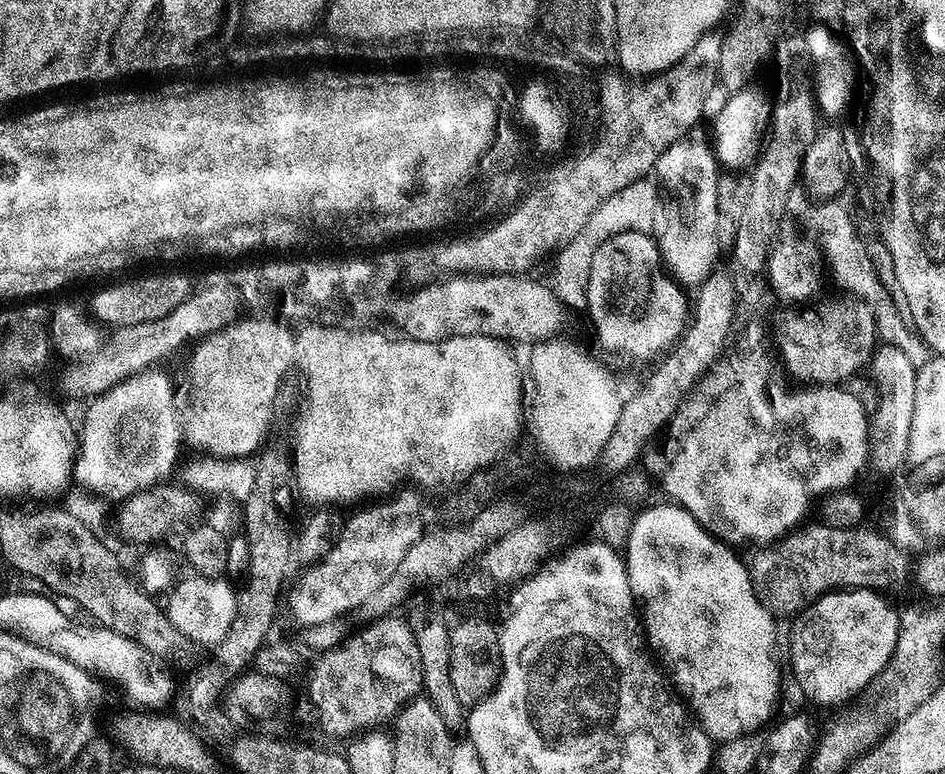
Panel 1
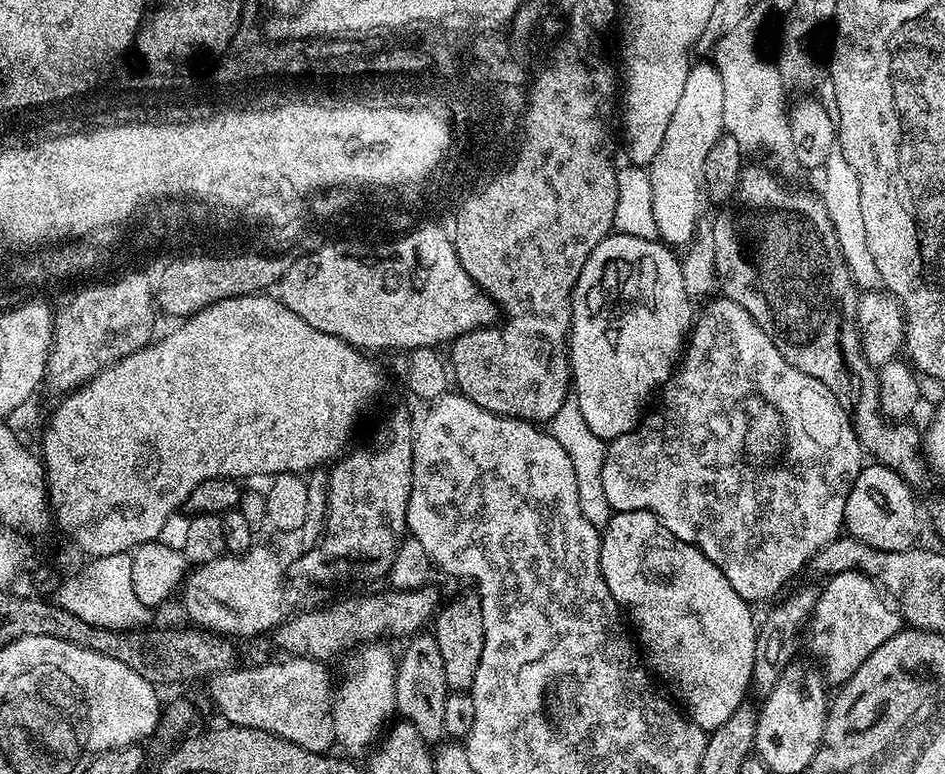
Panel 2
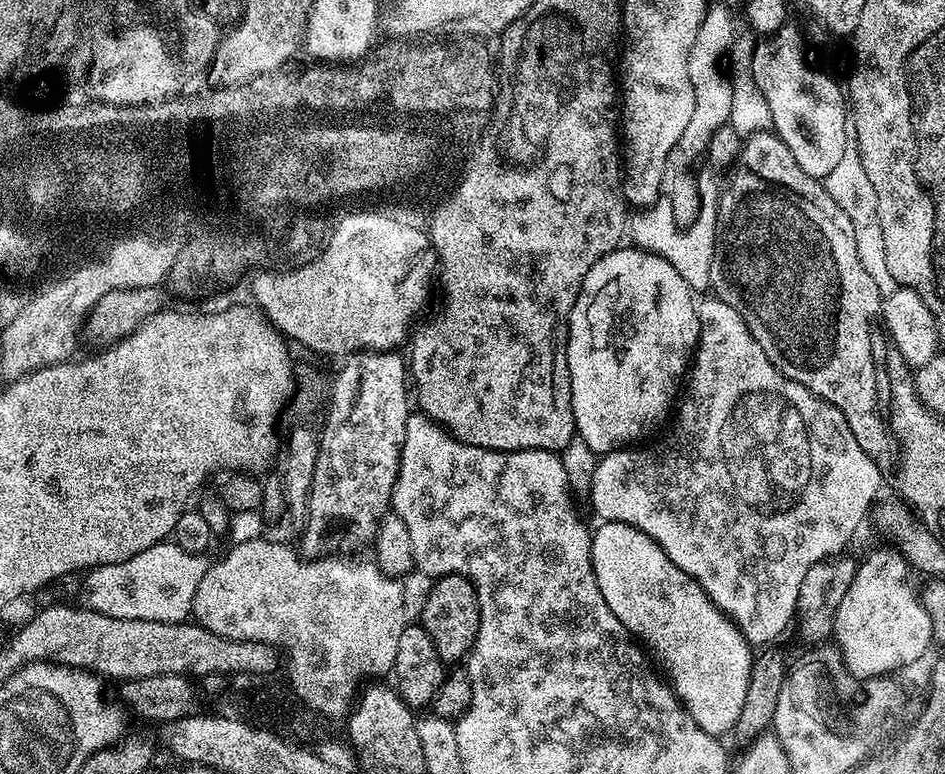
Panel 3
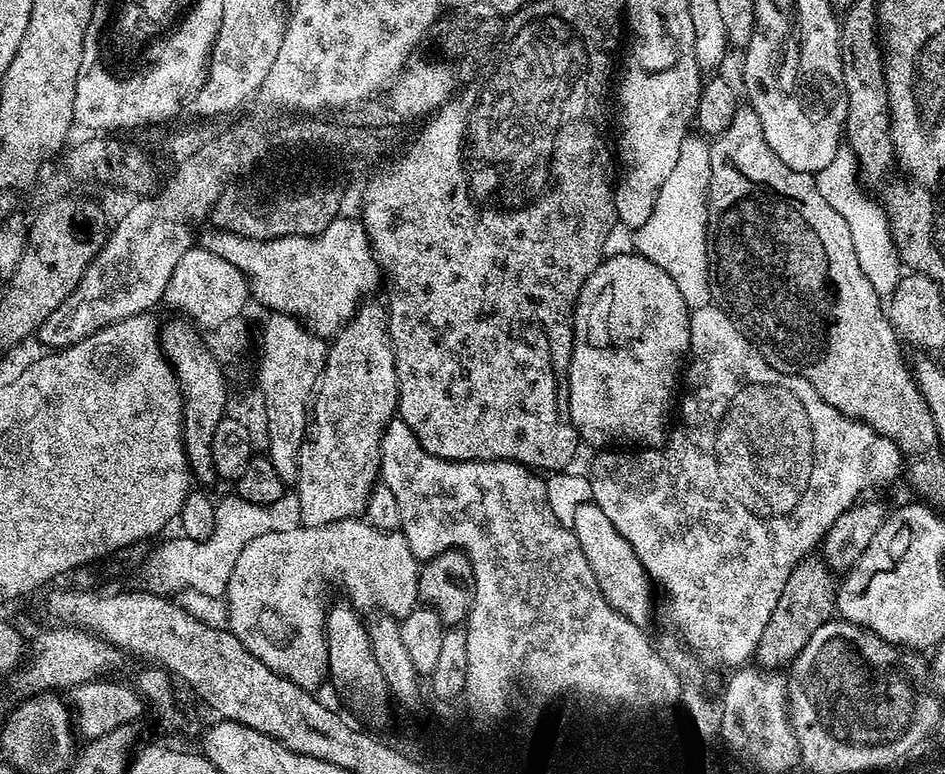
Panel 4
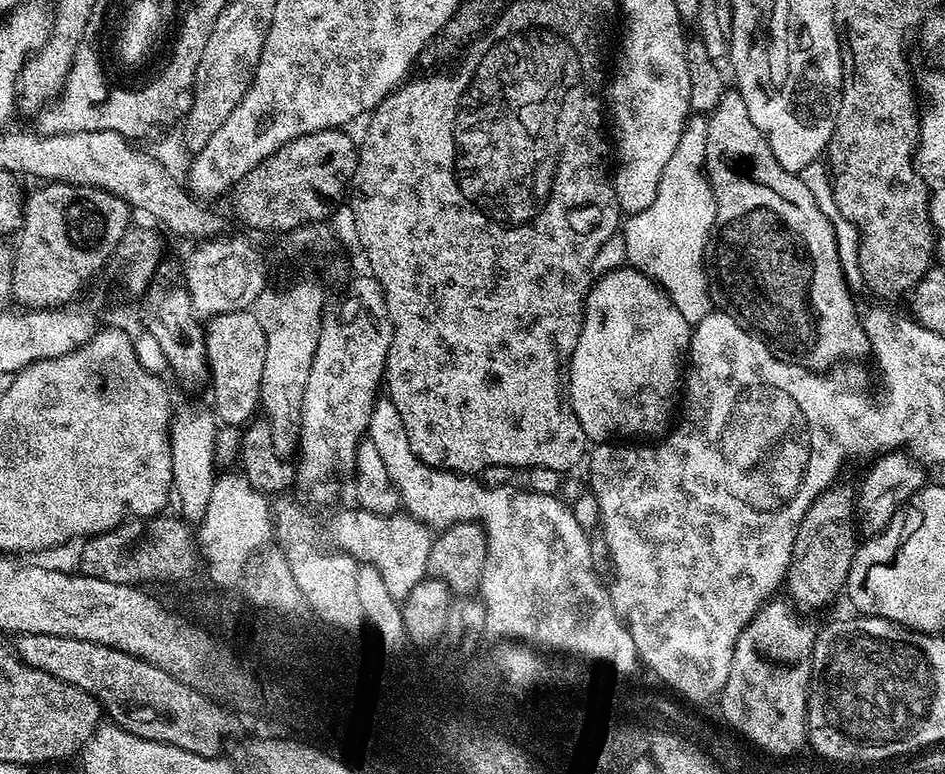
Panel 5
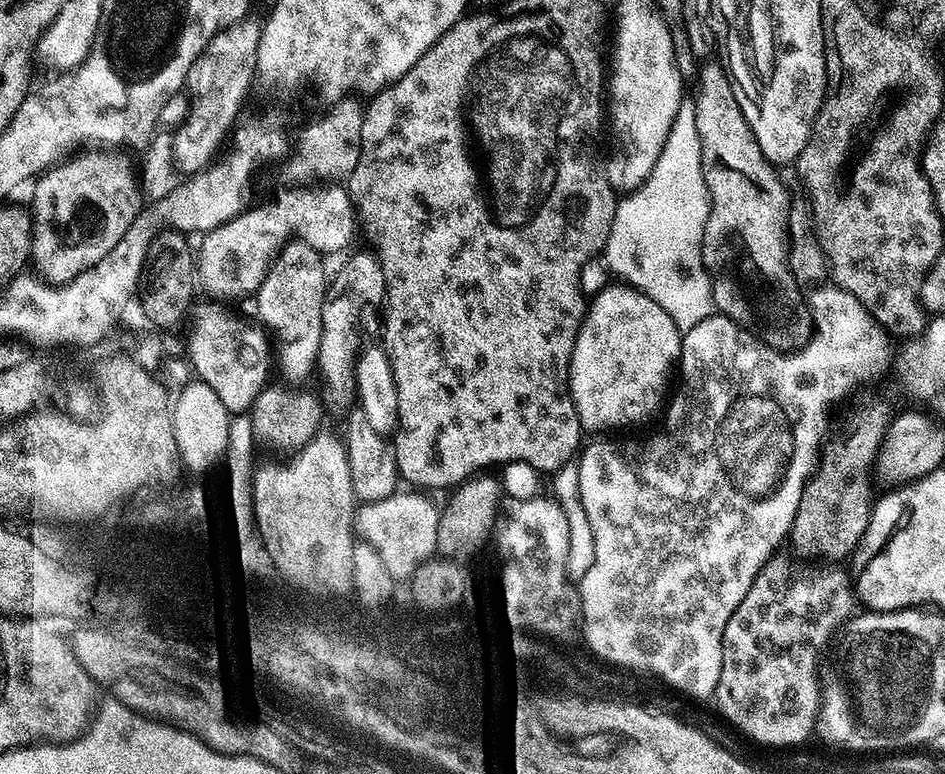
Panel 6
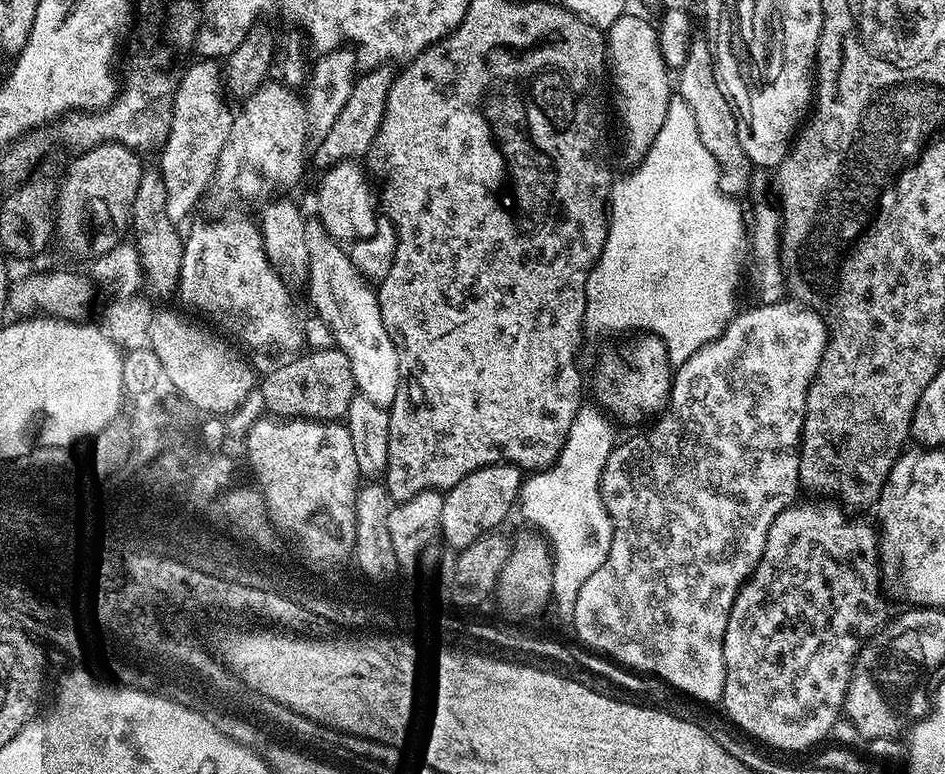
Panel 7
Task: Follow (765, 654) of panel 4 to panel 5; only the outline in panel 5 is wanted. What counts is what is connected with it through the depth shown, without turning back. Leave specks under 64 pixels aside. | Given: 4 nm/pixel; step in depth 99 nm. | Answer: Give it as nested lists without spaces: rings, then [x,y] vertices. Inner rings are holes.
[[[840,487],[829,488],[813,502],[810,510],[806,510],[794,538],[786,577],[786,596],[805,613],[826,607],[839,592],[841,595],[845,591],[848,571],[858,547],[858,532],[854,527],[854,492],[852,488]]]

